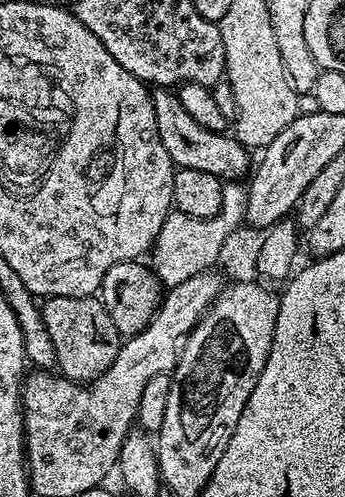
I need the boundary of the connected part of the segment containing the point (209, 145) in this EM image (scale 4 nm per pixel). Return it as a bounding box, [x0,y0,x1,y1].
[151,88,249,179]

